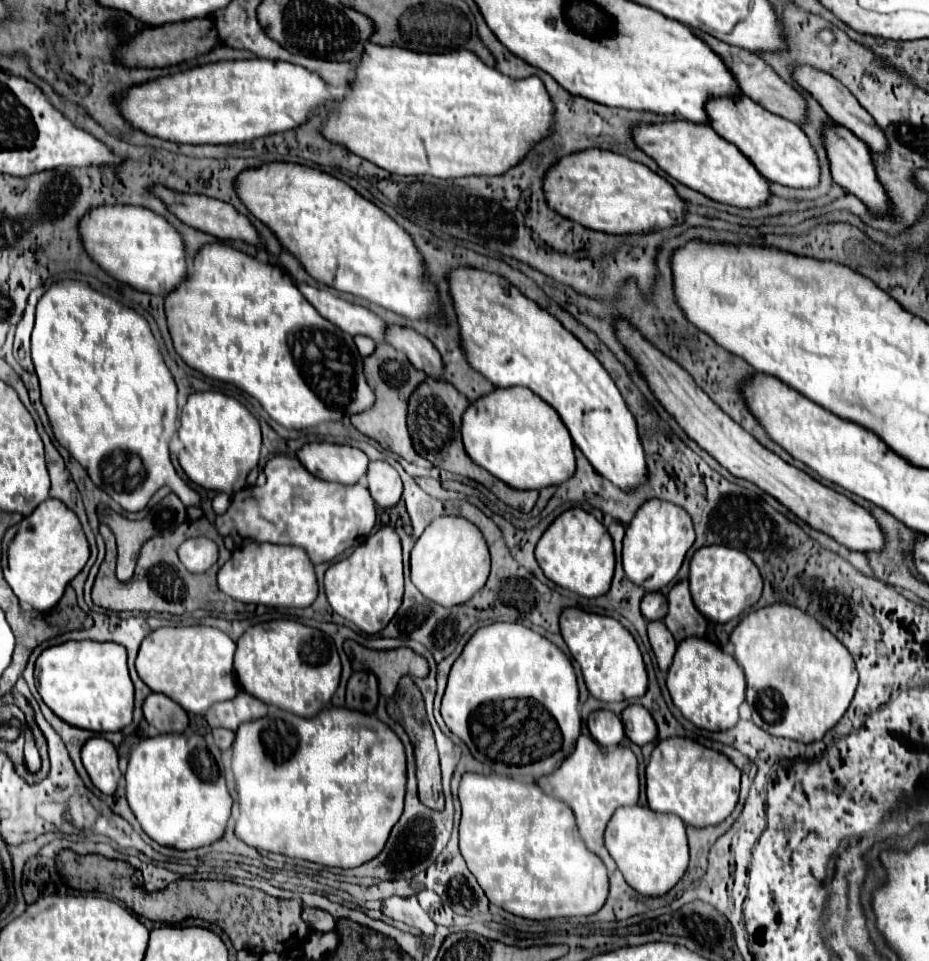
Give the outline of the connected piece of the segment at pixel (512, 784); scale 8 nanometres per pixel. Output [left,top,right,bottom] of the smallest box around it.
[459,773,609,921]

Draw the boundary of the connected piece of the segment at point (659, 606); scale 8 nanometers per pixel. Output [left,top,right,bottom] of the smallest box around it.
[641,593,667,621]

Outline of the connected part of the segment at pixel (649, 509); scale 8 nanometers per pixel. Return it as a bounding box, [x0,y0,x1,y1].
[623,501,695,591]

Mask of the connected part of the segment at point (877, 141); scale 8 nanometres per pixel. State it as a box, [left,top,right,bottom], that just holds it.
[795,67,889,155]

